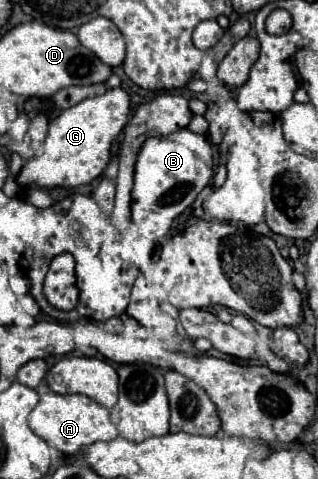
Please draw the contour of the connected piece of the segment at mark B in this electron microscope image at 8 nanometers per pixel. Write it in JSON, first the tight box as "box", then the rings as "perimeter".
{"box":[132,129,214,239],"perimeter":[[[180,129],[170,135],[146,139],[136,161],[132,189],[132,225],[148,237],[162,239],[172,221],[184,213],[198,193],[210,183],[214,169],[214,149],[206,135],[196,135],[190,129]]]}

